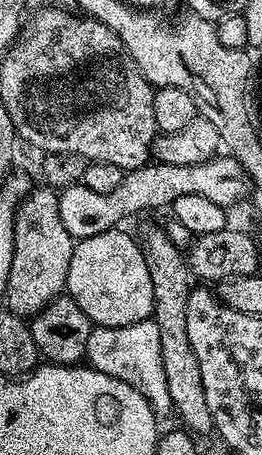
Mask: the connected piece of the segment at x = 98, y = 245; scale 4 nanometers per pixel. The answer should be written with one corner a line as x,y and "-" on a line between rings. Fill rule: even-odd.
120,228
108,229
99,235
82,237
73,247
65,287
68,296
72,297
75,303
79,303
79,307
89,316
94,326
127,327
131,323
150,320
153,315
151,271
147,267
147,259
143,255
138,238
121,232

